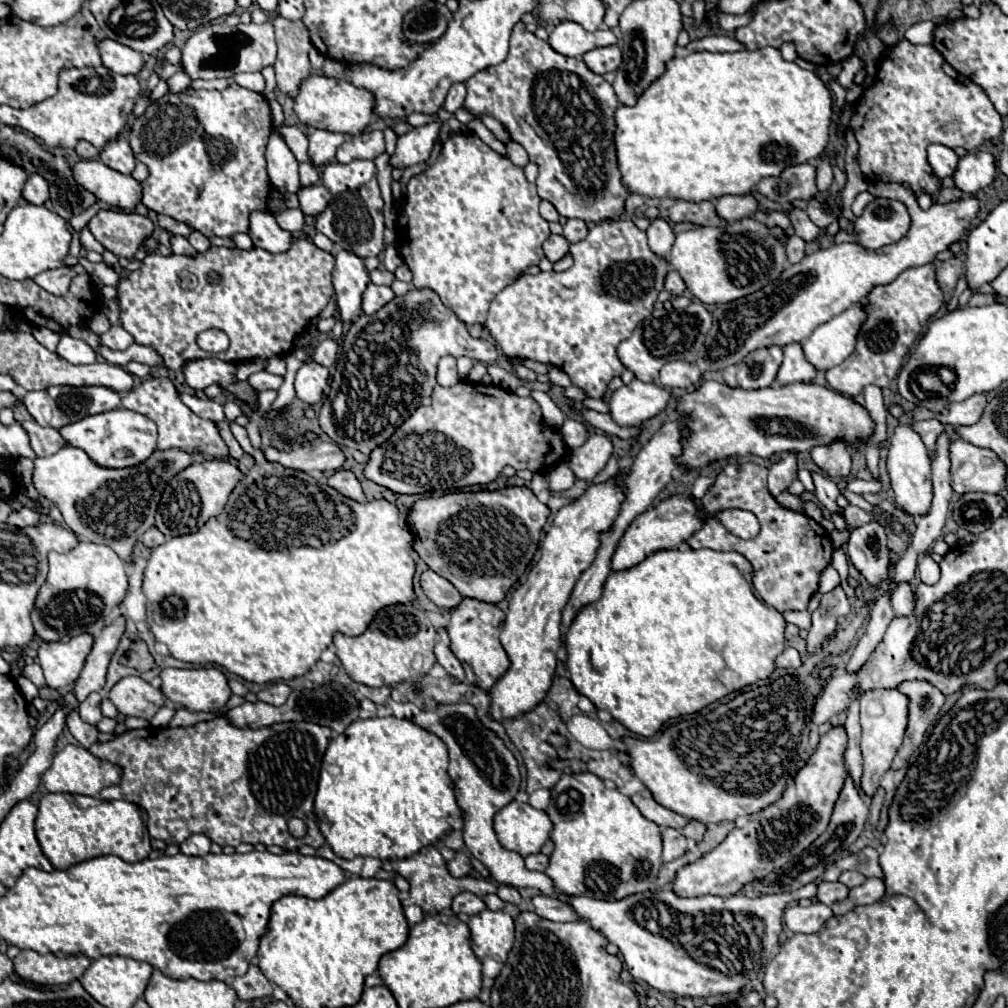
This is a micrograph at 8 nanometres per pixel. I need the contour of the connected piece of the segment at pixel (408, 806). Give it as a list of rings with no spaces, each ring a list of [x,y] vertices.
[[[392,716],[356,720],[330,742],[332,744],[328,744],[322,760],[314,814],[326,844],[336,856],[346,860],[356,856],[374,856],[380,860],[408,858],[422,846],[436,844],[444,838],[448,828],[452,830],[452,820],[462,816],[462,808],[456,802],[454,786],[448,776],[446,744],[412,720],[398,720]]]

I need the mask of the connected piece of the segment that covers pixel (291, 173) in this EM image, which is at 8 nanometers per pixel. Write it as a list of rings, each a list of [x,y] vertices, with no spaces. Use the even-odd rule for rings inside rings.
[[[272,128],[268,144],[266,144],[266,164],[268,164],[268,176],[272,180],[272,186],[286,194],[286,192],[298,192],[300,180],[298,180],[298,160],[294,158],[292,150],[286,146],[284,138]]]

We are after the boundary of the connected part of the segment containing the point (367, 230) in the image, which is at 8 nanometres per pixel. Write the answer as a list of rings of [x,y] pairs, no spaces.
[[[352,160],[348,164],[328,164],[322,170],[322,182],[332,192],[332,202],[318,216],[316,230],[326,234],[338,248],[350,250],[362,258],[380,256],[384,250],[384,216],[382,196],[376,182],[376,166],[372,160]]]

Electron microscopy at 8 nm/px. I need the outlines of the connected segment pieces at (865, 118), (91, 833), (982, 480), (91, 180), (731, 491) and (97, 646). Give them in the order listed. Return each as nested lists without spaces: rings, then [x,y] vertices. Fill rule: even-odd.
[[[900,38],[890,48],[888,56],[882,60],[876,82],[870,88],[866,88],[860,100],[852,106],[850,130],[854,132],[854,138],[858,142],[858,166],[868,182],[880,180],[908,184],[914,196],[920,196],[922,192],[934,194],[940,190],[940,178],[932,172],[926,160],[928,144],[936,142],[944,146],[962,146],[968,148],[968,152],[974,152],[982,142],[1000,136],[1002,118],[994,110],[984,90],[974,82],[964,86],[952,80],[950,76],[944,74],[942,62],[944,62],[942,54],[932,44],[916,46],[906,38]]]
[[[44,794],[38,804],[36,838],[56,870],[106,854],[120,856],[124,862],[140,862],[152,852],[150,836],[136,804],[126,800],[106,802],[80,794]]]
[[[964,440],[950,442],[952,462],[952,488],[958,494],[964,492],[988,492],[998,494],[1006,486],[1006,466],[992,450],[972,446]]]
[[[78,160],[72,166],[72,176],[76,184],[114,208],[132,210],[140,202],[140,182],[108,168],[100,160]]]
[[[742,462],[728,464],[716,478],[716,484],[706,492],[702,502],[702,514],[706,518],[704,526],[692,534],[686,542],[690,548],[710,548],[722,552],[738,552],[746,556],[752,564],[752,584],[760,598],[774,606],[778,612],[786,610],[806,610],[810,596],[818,590],[818,578],[824,566],[830,564],[832,558],[832,540],[830,534],[814,522],[810,516],[782,508],[766,488],[768,470],[764,466]],[[724,508],[746,508],[756,518],[762,518],[762,530],[756,538],[740,540],[732,536],[716,518],[714,512]]]
[[[116,616],[114,622],[104,626],[102,634],[98,638],[94,638],[94,646],[86,658],[80,678],[74,684],[74,694],[76,694],[78,702],[82,702],[90,692],[104,688],[110,658],[116,652],[124,630],[126,630],[126,618]]]

